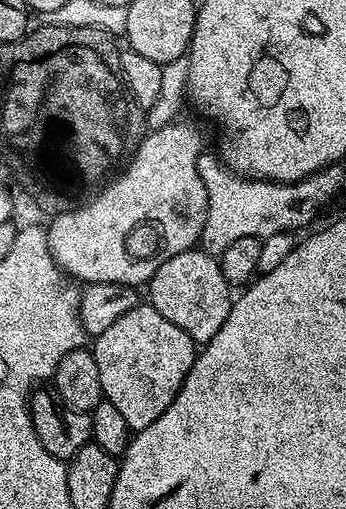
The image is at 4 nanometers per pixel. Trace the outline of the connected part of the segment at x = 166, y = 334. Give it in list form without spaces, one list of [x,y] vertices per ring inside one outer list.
[[[140,302],[128,310],[128,314],[116,318],[116,322],[112,322],[104,334],[93,337],[92,344],[96,370],[100,370],[102,395],[108,402],[112,402],[112,406],[116,406],[116,410],[120,410],[124,422],[128,422],[132,430],[152,426],[152,422],[156,422],[156,418],[160,418],[160,414],[172,406],[184,378],[188,378],[188,370],[192,370],[196,355],[194,339],[184,334],[180,326],[172,326],[172,322],[168,322],[168,318],[164,318],[164,314],[157,312],[148,302]]]

